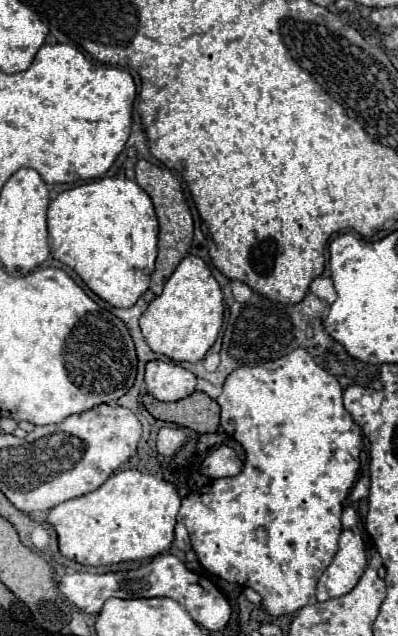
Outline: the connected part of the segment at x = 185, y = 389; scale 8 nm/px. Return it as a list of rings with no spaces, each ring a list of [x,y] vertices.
[[[154,360],[146,366],[146,388],[162,402],[178,402],[190,396],[196,392],[196,382],[198,378],[192,372],[174,362]]]

